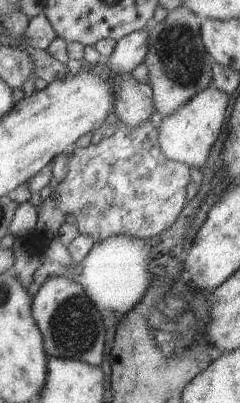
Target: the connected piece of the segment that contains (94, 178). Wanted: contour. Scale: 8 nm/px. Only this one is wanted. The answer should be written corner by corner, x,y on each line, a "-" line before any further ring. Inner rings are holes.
149,119
138,124
136,127
128,127
128,125
121,123
112,135
104,136
98,143
89,143
86,147
74,147
74,149
72,149
72,153
70,153
67,159
67,174
63,177
63,180
60,180
55,185
53,192
48,197
42,199
42,203
37,207
37,222
34,231
35,238
37,238
37,241
41,246
44,244
46,245
46,243
56,237
58,228
64,223
64,216
68,215
68,213
74,215
77,223
77,231
80,234
89,235
97,242
106,239
106,237
118,235
119,233
132,235
132,237
138,238
152,237
153,235
156,235
156,233
160,233
167,227
170,227
170,225
174,223
176,216
180,213
180,210
186,205
185,187
191,180
190,175
188,174
188,168
189,167
185,163
172,161
171,159
164,157
157,142
157,129
152,126

